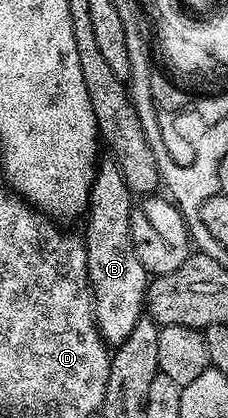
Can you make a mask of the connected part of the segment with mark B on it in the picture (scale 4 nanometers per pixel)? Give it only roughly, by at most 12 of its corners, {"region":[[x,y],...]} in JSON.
{"region":[[97,167],[83,241],[93,319],[116,348],[142,321],[151,275],[134,199]]}

